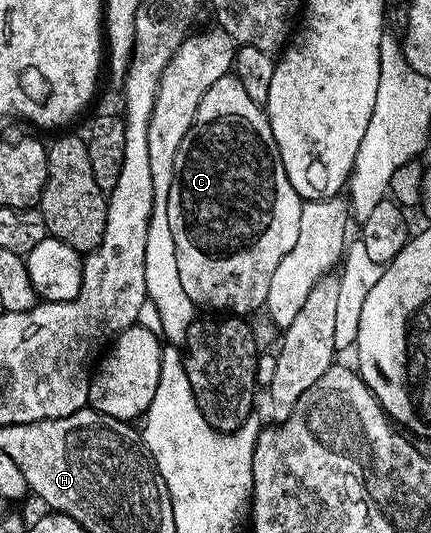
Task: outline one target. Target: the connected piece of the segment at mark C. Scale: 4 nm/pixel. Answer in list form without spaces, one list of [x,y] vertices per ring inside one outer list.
[[[229,73],[219,77],[218,81],[205,92],[198,102],[197,113],[193,117],[193,123],[189,131],[182,137],[182,143],[178,146],[178,153],[174,158],[173,180],[170,184],[170,193],[166,210],[170,219],[170,230],[174,233],[174,249],[178,257],[178,277],[182,280],[182,289],[186,289],[186,297],[197,308],[213,307],[218,313],[231,313],[236,317],[248,317],[251,311],[256,311],[265,306],[270,293],[270,277],[274,277],[274,269],[294,249],[294,241],[298,241],[298,221],[300,220],[300,208],[302,200],[299,193],[290,185],[290,177],[286,177],[286,169],[282,165],[282,157],[278,153],[278,145],[274,141],[274,133],[270,129],[265,108],[261,104],[250,101],[246,89],[242,89],[242,81],[238,81],[235,73]]]

